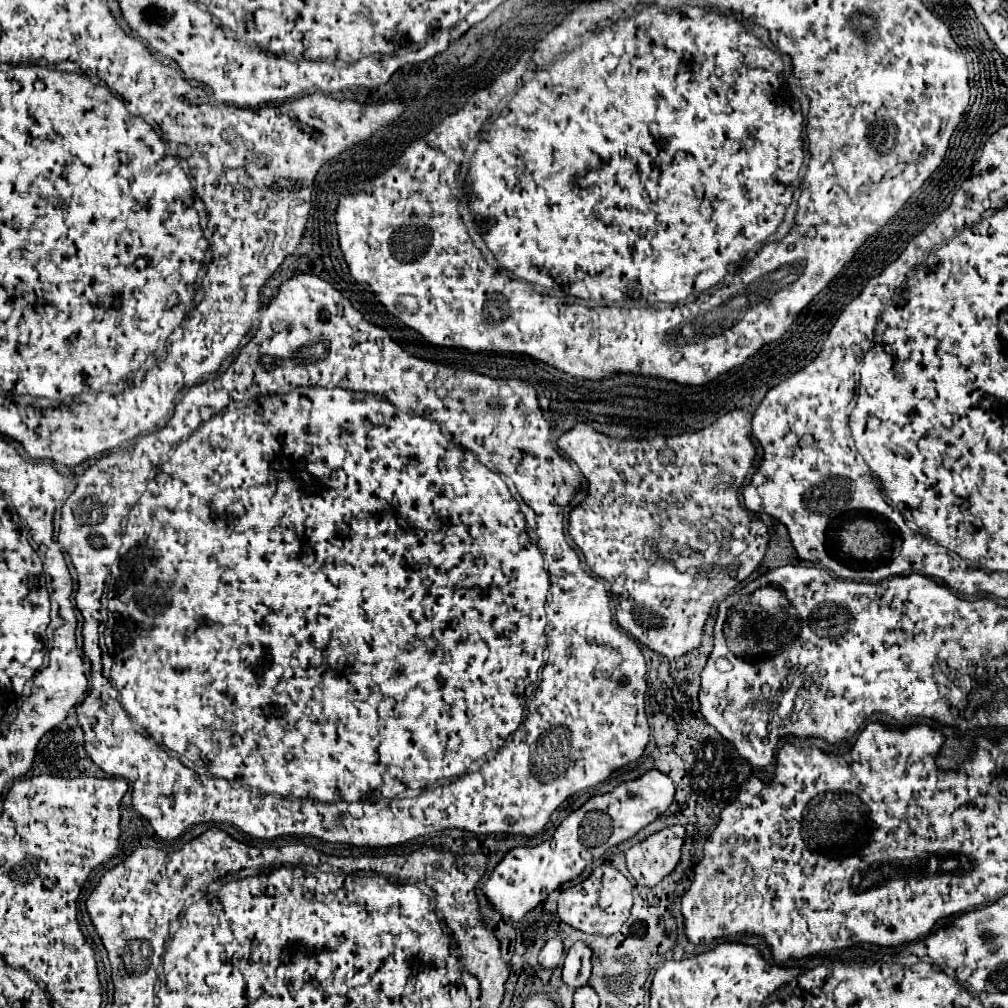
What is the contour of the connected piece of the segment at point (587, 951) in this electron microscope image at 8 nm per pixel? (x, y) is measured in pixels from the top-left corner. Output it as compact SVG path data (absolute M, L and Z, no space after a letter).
M577 940L565 956L563 980L571 988L579 988L589 982L589 974L591 974L591 948L589 944Z

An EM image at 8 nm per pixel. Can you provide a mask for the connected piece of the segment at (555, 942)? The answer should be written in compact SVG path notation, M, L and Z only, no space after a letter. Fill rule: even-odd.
M553 936L545 942L539 954L539 964L543 968L557 968L563 958L563 940L559 936Z

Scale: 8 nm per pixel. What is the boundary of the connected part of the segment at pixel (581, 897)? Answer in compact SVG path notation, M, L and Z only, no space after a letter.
M613 866L595 868L587 880L561 890L559 894L559 918L569 926L583 930L587 934L611 936L619 932L625 920L629 918L631 906L633 906L633 886Z

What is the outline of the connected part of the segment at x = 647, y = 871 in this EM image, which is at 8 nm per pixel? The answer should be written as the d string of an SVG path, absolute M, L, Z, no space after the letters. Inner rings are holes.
M675 824L631 846L625 852L625 860L635 882L643 886L655 886L661 882L661 878L671 874L681 858L683 840L685 828Z

